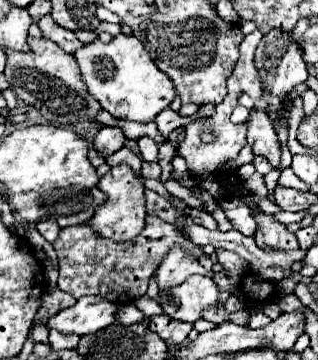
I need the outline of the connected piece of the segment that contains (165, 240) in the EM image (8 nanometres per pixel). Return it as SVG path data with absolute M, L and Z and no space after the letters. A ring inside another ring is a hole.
M158 216L146 218L146 226L142 234L138 234L138 238L122 242L100 238L90 228L90 224L62 228L54 242L60 266L58 288L72 294L76 300L86 294L98 294L110 302L120 302L120 306L130 304L146 294L150 276L156 272L170 246L176 242L180 242L186 248L190 246L190 242L184 240L182 232L178 232L172 224L160 220ZM114 282L118 282L118 290L114 290Z

